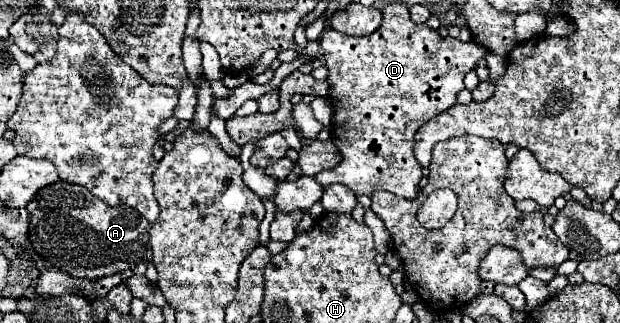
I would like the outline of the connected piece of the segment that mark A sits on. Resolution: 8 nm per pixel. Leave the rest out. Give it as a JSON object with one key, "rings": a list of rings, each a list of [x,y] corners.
{"rings":[[[66,181],[52,183],[26,205],[30,213],[28,241],[48,267],[96,281],[152,259],[148,249],[150,223],[132,207],[110,207],[88,189]]]}

